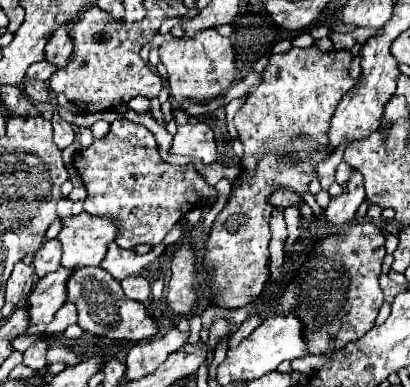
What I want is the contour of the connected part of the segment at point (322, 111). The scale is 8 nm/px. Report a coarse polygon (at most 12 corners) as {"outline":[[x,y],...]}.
{"outline":[[350,51],[272,55],[234,115],[242,185],[204,247],[218,307],[270,273],[274,189],[326,159]]}

